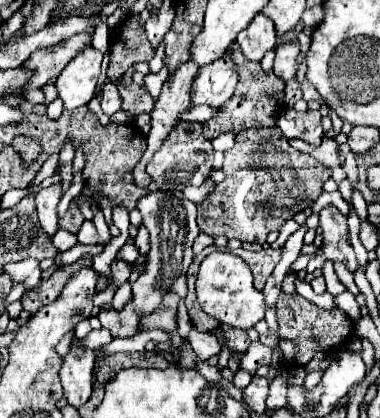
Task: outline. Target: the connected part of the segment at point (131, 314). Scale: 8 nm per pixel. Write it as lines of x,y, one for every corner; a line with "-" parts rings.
150,191
146,197
138,199
136,209
142,215
142,225
150,231
148,263
146,271
132,283
132,299
120,311
100,311
102,327
106,327
114,337
136,335
140,331
140,321
162,305
164,293
171,291
185,299
186,273
194,257
192,243
200,233
196,225
196,205
188,201
180,191

